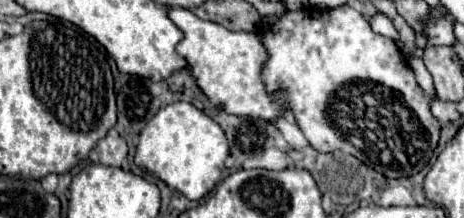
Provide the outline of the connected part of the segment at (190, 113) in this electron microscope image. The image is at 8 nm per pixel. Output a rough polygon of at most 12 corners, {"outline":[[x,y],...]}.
{"outline":[[189,102],[145,124],[135,164],[189,200],[221,180],[229,142]]}

